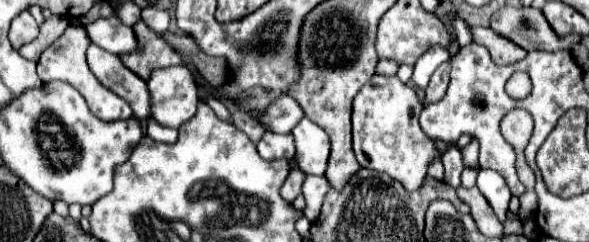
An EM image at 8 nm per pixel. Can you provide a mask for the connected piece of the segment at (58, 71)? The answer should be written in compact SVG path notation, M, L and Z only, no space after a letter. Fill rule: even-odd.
M68 26L64 30L64 34L60 38L56 38L40 56L38 60L38 76L48 82L48 80L64 80L70 82L88 102L88 108L94 116L98 116L100 120L122 120L122 118L132 118L132 108L128 106L126 100L122 100L120 96L116 96L114 92L110 92L108 88L104 88L96 76L90 72L88 64L86 64L86 48L90 46L88 36L84 34L82 26Z

